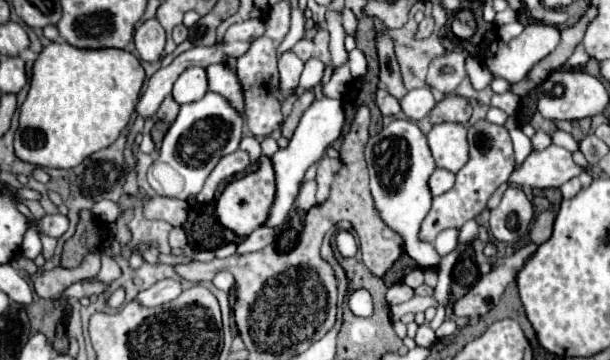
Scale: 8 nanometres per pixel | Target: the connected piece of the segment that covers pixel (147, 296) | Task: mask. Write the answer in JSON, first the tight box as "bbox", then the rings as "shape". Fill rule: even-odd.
{"bbox":[137,279,183,307],"shape":[[[161,279],[153,287],[141,291],[137,295],[137,299],[145,307],[157,307],[157,305],[171,303],[173,299],[177,299],[177,295],[181,295],[181,291],[183,291],[183,285],[179,279]]]}

